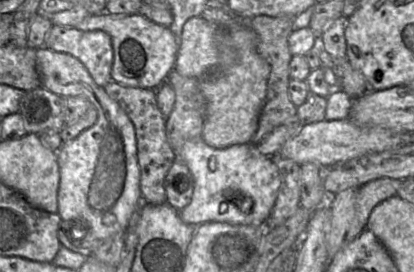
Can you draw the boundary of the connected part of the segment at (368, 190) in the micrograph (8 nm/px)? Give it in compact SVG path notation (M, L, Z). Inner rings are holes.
M381 178L371 181L358 189L356 212L360 223L366 227L372 210L383 201L396 196L398 181Z

